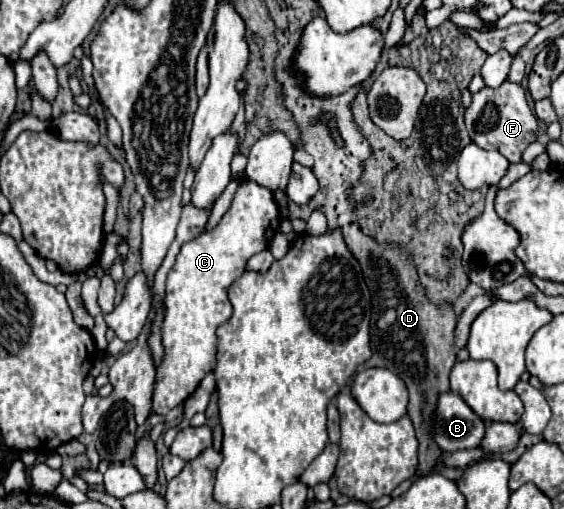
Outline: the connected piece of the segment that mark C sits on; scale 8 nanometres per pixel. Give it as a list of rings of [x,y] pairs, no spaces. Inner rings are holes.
[[[244,181],[238,185],[232,205],[218,225],[182,245],[166,281],[162,319],[164,357],[156,369],[154,413],[164,415],[184,403],[196,391],[204,375],[216,367],[216,329],[232,315],[226,289],[244,273],[248,259],[268,247],[278,227],[280,211],[272,191],[254,181]]]

